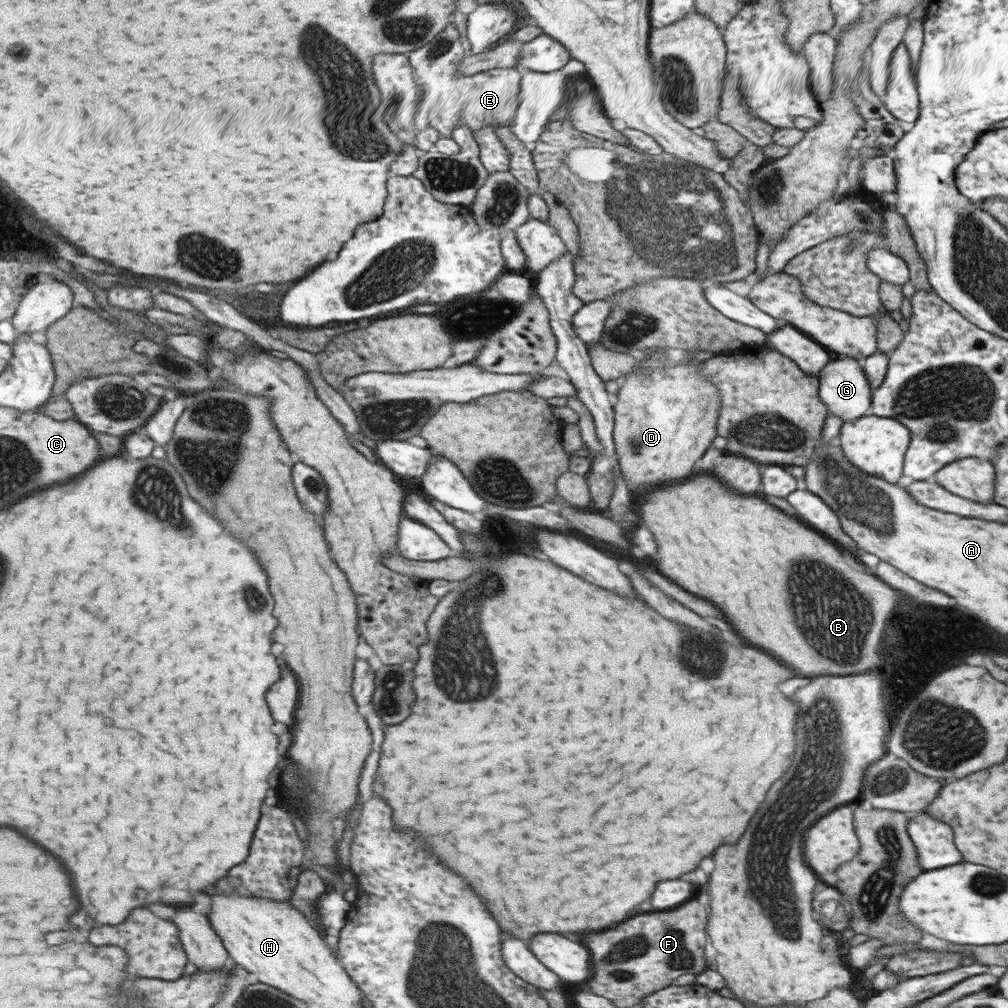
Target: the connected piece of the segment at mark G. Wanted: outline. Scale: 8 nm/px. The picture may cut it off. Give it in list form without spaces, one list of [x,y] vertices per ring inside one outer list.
[[[846,357],[829,359],[825,366],[820,368],[817,378],[819,378],[820,402],[827,408],[828,416],[835,416],[844,423],[870,413],[872,389],[869,388],[869,380],[861,370],[859,360]]]

